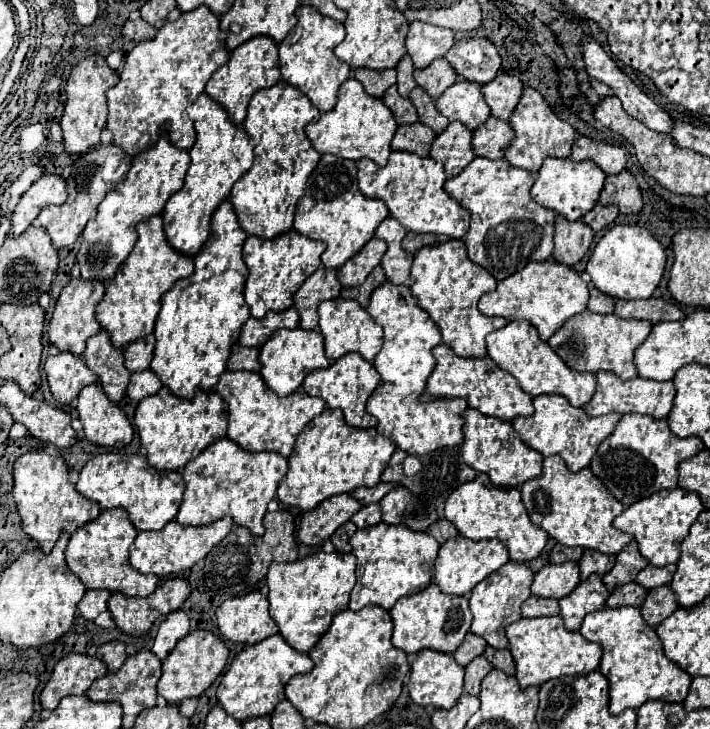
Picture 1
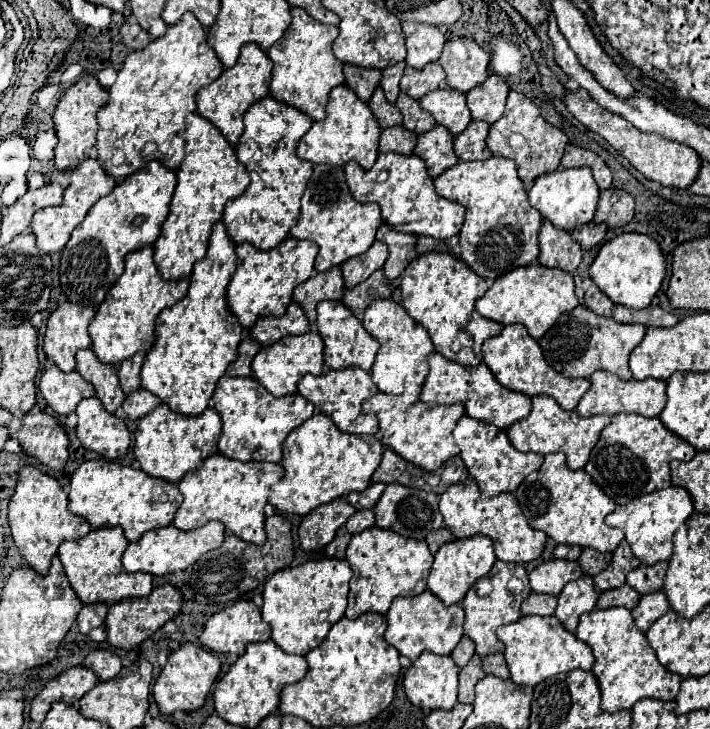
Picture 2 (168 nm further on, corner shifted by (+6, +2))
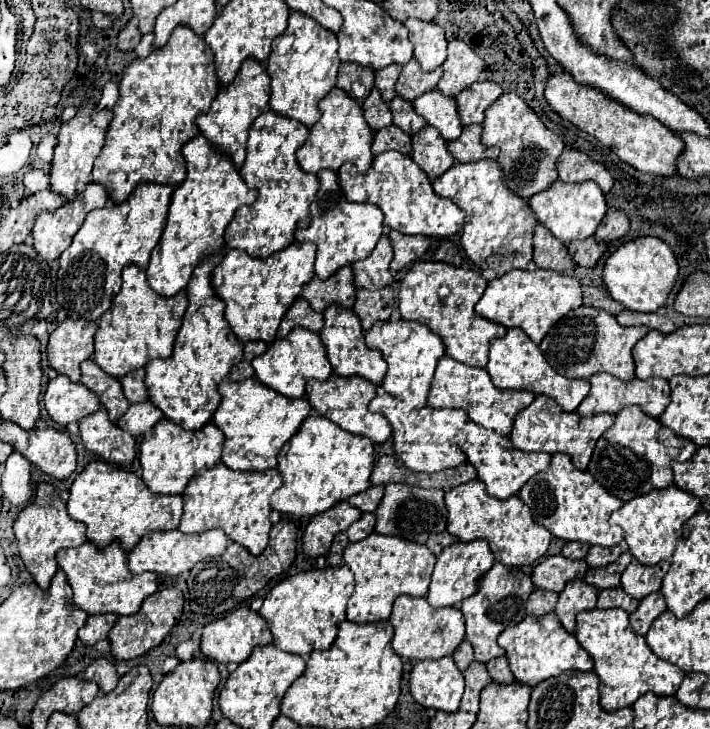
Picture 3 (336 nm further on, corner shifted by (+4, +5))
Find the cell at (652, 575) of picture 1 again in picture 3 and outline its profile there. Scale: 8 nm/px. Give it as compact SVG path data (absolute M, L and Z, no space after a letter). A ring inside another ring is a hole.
M632 560L630 566L622 574L622 588L626 594L630 594L636 600L642 600L644 596L658 592L662 586L662 578L668 570L668 562L658 562L656 566L644 566L638 560Z

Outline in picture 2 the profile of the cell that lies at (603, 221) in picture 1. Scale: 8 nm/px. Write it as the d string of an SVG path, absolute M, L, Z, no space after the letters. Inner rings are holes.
M588 223L588 225L582 225L580 229L576 229L576 233L572 233L572 237L582 245L582 249L590 249L594 247L596 243L600 243L606 235L606 225L600 223Z

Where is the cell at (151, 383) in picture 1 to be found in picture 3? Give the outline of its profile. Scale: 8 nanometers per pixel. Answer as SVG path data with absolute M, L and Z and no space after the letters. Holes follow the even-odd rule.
M152 402L142 404L130 404L128 412L118 420L118 426L132 436L142 436L146 430L150 430L158 420L162 418L162 412L152 406Z

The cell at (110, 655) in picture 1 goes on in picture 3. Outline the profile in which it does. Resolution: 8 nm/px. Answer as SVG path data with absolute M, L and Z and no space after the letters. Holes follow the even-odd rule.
M100 658L100 660L94 660L86 670L84 670L84 680L90 680L90 682L96 682L98 688L108 694L116 688L118 684L118 676L116 676L116 666L106 660L106 658Z

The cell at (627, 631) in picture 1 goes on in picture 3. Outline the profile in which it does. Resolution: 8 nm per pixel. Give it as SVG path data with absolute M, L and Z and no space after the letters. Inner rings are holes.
M594 608L578 614L574 636L594 660L594 672L600 678L600 704L608 712L632 706L646 692L654 692L656 696L672 696L682 684L684 672L678 666L660 660L648 648L644 636L636 636L630 630L628 614L624 610Z

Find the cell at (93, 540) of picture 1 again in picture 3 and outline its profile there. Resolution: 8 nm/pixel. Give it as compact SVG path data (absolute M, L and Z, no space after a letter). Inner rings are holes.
M86 542L78 548L60 550L56 554L60 570L64 570L70 586L72 586L72 604L76 608L82 608L86 614L118 614L118 616L130 616L140 610L140 604L144 598L156 592L156 574L140 574L134 576L128 570L128 558L122 548L116 544L110 544L104 550L96 550L92 542Z

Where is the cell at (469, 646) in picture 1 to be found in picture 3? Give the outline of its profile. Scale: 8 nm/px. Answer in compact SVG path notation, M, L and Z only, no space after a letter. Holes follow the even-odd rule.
M464 640L458 648L456 648L456 652L452 654L452 658L454 658L454 662L456 662L456 666L458 666L458 670L466 670L468 668L468 664L474 660L474 650L472 650L472 646L470 646L470 642L468 640Z

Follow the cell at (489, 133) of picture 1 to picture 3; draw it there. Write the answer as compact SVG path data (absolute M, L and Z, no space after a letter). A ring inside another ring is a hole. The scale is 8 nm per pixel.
M470 124L470 126L464 126L460 138L448 144L448 150L456 162L478 162L484 158L490 158L490 160L498 158L498 148L484 146L480 142L480 134L482 134L482 126Z

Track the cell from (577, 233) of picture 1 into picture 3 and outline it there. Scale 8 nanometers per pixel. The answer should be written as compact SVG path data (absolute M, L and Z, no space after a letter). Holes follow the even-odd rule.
M538 224L534 230L534 264L556 272L566 272L574 266L566 246L558 242L542 224Z

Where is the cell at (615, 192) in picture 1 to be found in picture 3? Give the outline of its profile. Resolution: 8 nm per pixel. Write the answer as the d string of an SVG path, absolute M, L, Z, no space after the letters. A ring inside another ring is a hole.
M608 210L606 218L602 220L602 224L598 226L596 230L596 240L602 240L606 244L626 236L630 230L630 222L628 222L628 216L622 212L622 210Z

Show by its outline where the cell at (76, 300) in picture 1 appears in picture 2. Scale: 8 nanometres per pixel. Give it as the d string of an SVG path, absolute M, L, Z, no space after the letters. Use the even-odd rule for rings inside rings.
M64 301L50 313L44 335L44 353L52 357L62 371L72 371L76 365L76 351L92 345L88 335L92 317L92 305L76 305L72 301Z

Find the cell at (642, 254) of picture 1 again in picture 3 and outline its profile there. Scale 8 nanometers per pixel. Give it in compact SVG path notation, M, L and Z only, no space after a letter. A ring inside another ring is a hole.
M644 236L620 246L604 266L604 284L614 300L624 304L624 308L634 312L656 312L666 304L666 298L676 284L678 262L668 244L660 238Z

